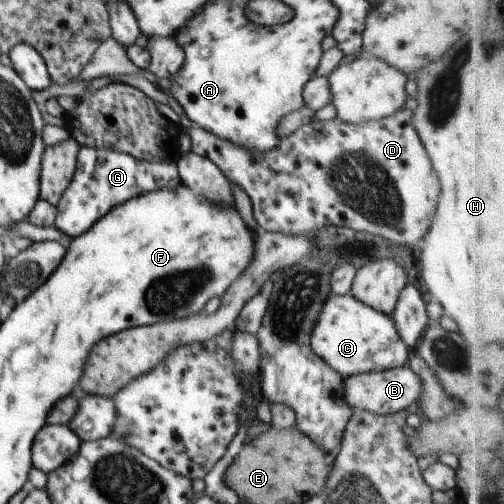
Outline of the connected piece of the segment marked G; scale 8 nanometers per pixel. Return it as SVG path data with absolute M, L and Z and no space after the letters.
M83 145L77 155L76 171L72 181L57 205L55 228L70 239L85 234L110 210L146 192L161 189L174 190L181 184L177 172L177 156L154 161L140 161L130 154Z

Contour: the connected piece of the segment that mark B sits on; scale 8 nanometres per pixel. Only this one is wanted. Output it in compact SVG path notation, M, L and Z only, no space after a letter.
M404 367L351 375L344 379L345 402L353 410L366 410L378 415L414 410L423 392L420 376Z

